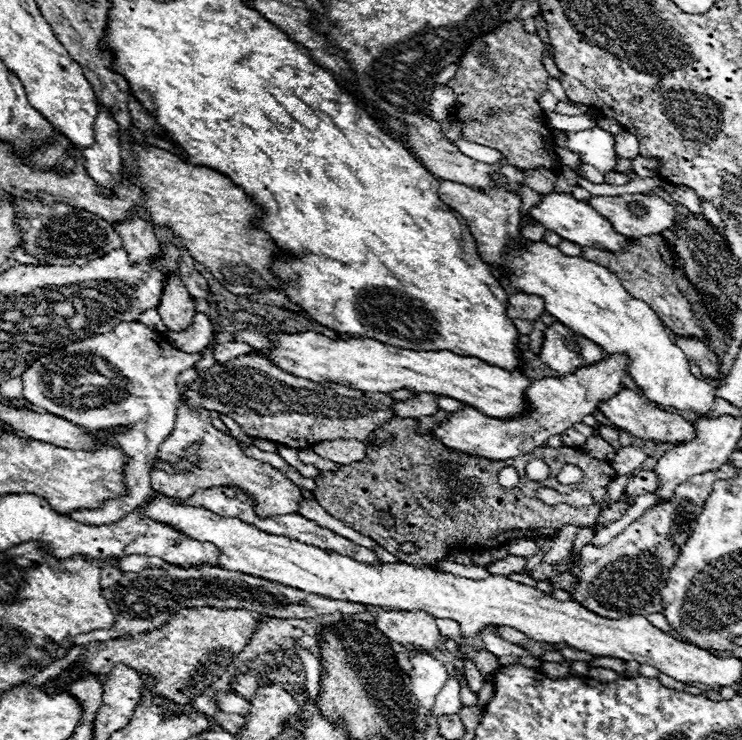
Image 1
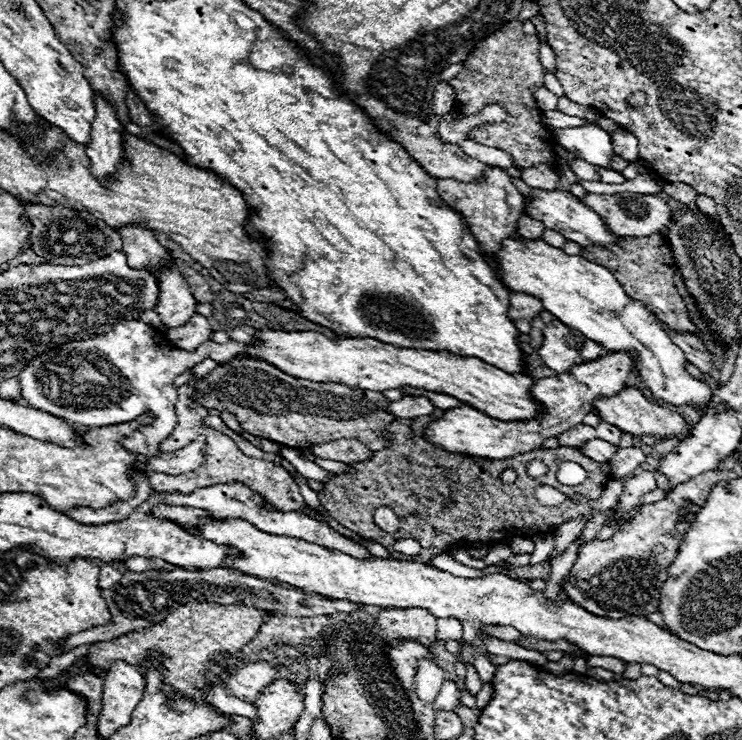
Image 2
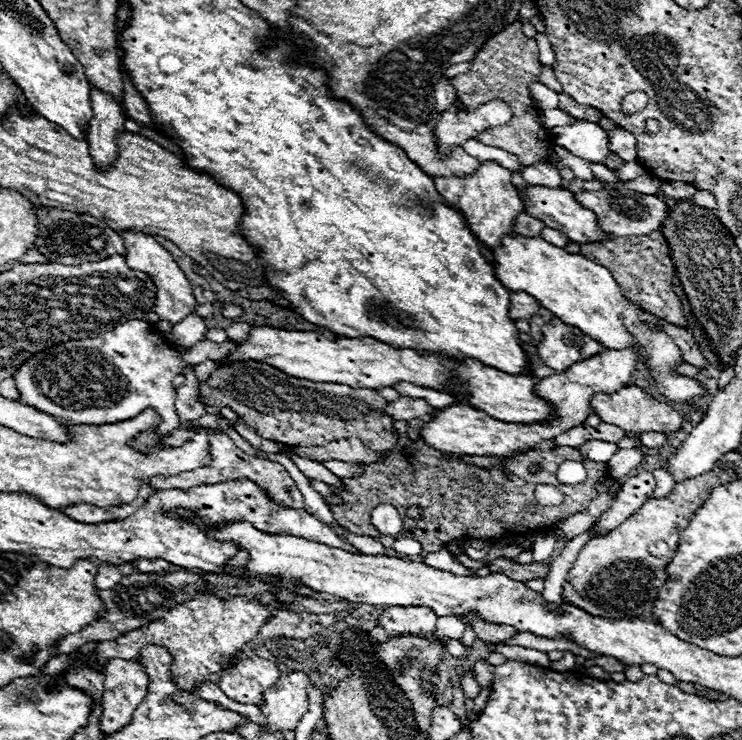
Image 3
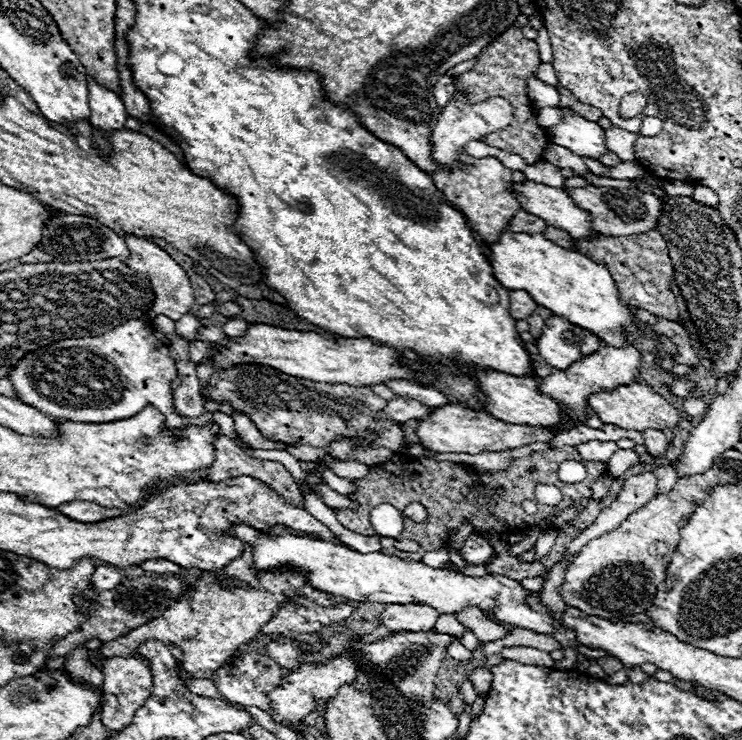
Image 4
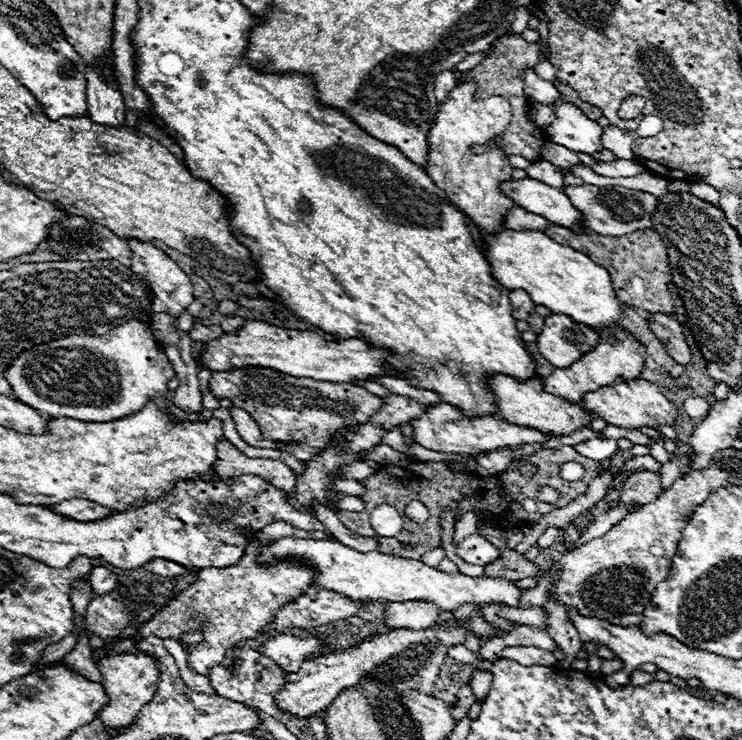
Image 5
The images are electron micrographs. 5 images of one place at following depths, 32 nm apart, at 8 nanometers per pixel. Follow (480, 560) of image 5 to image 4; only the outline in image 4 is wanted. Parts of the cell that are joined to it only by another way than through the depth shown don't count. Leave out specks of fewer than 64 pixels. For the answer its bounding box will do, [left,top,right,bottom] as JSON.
[460,536,494,564]

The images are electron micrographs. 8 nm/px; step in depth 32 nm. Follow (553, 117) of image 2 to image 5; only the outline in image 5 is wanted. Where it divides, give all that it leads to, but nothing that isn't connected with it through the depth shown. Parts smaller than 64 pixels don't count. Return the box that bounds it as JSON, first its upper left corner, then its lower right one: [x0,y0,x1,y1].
[530,102,556,128]

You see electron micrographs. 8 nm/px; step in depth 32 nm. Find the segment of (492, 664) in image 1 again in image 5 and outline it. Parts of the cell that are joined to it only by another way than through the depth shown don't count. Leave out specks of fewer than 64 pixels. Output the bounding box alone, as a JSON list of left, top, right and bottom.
[470,670,492,700]

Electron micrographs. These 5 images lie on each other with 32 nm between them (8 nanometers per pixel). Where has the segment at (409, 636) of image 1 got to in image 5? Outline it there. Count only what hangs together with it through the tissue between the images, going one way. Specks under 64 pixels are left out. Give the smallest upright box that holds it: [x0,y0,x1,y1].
[384,602,438,630]

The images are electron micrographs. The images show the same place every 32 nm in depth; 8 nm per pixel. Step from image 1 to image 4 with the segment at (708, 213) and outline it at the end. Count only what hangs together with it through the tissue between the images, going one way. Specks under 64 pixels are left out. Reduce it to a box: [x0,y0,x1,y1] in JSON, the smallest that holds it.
[692,186,718,208]

